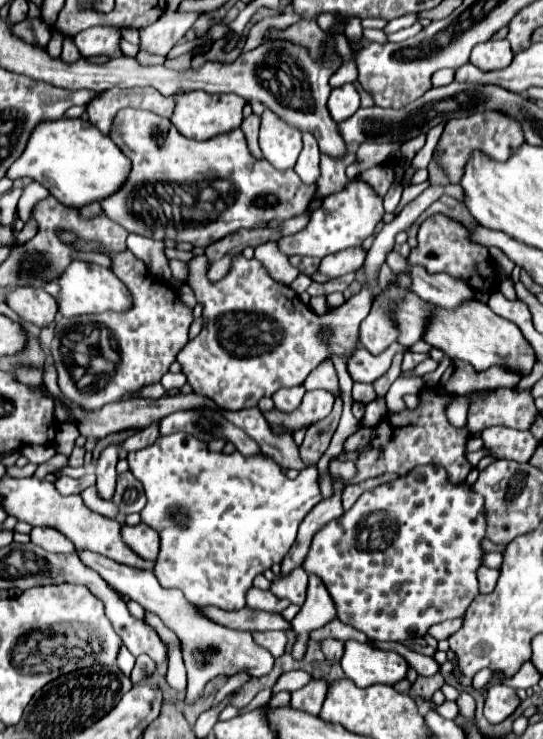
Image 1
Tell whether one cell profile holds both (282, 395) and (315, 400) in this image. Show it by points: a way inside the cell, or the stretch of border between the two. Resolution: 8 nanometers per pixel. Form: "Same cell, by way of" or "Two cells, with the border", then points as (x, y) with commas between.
Two cells, with the border (276, 408), (279, 411), (285, 412), (286, 414), (296, 411), (301, 406), (306, 391)

